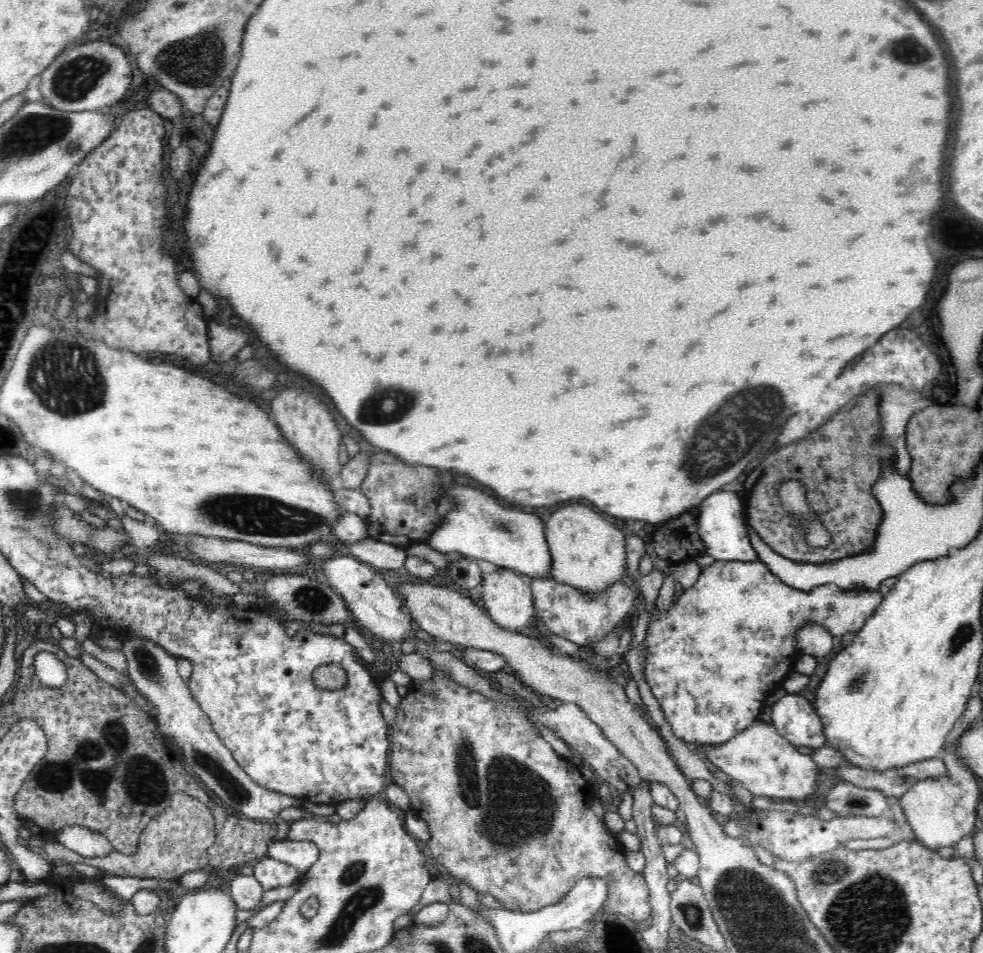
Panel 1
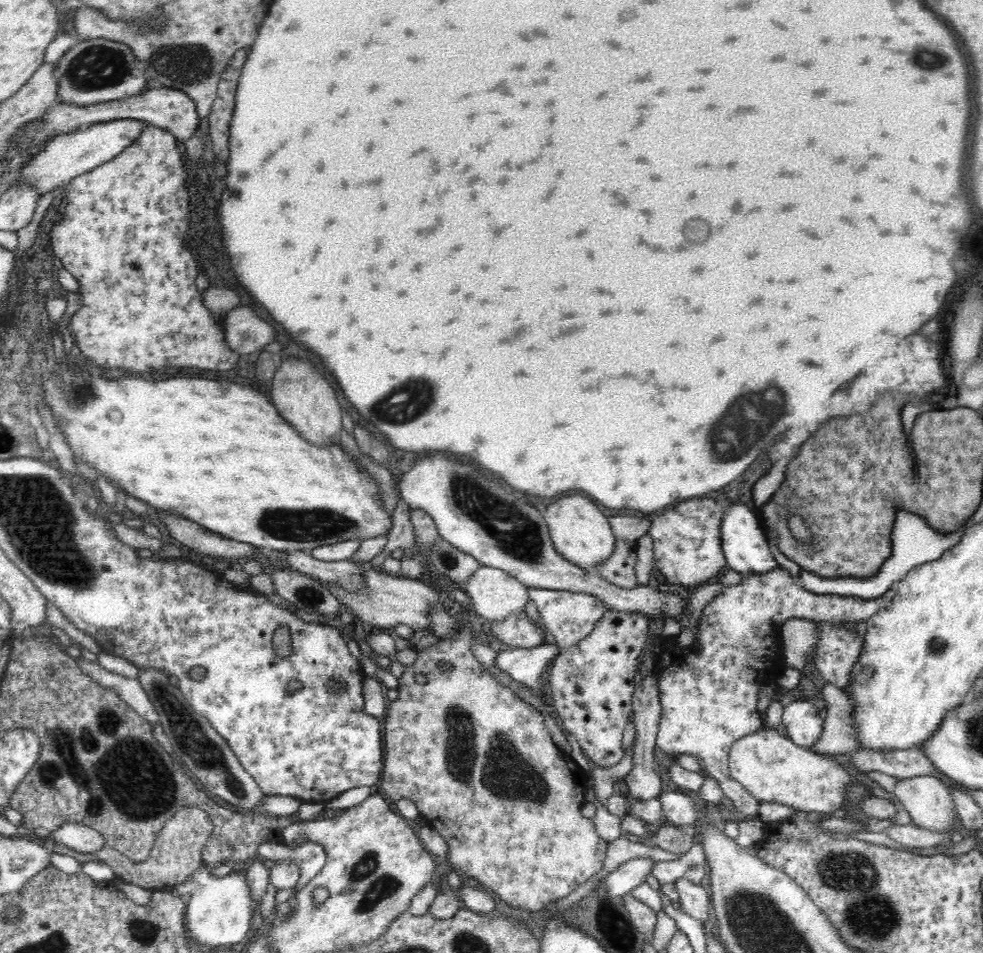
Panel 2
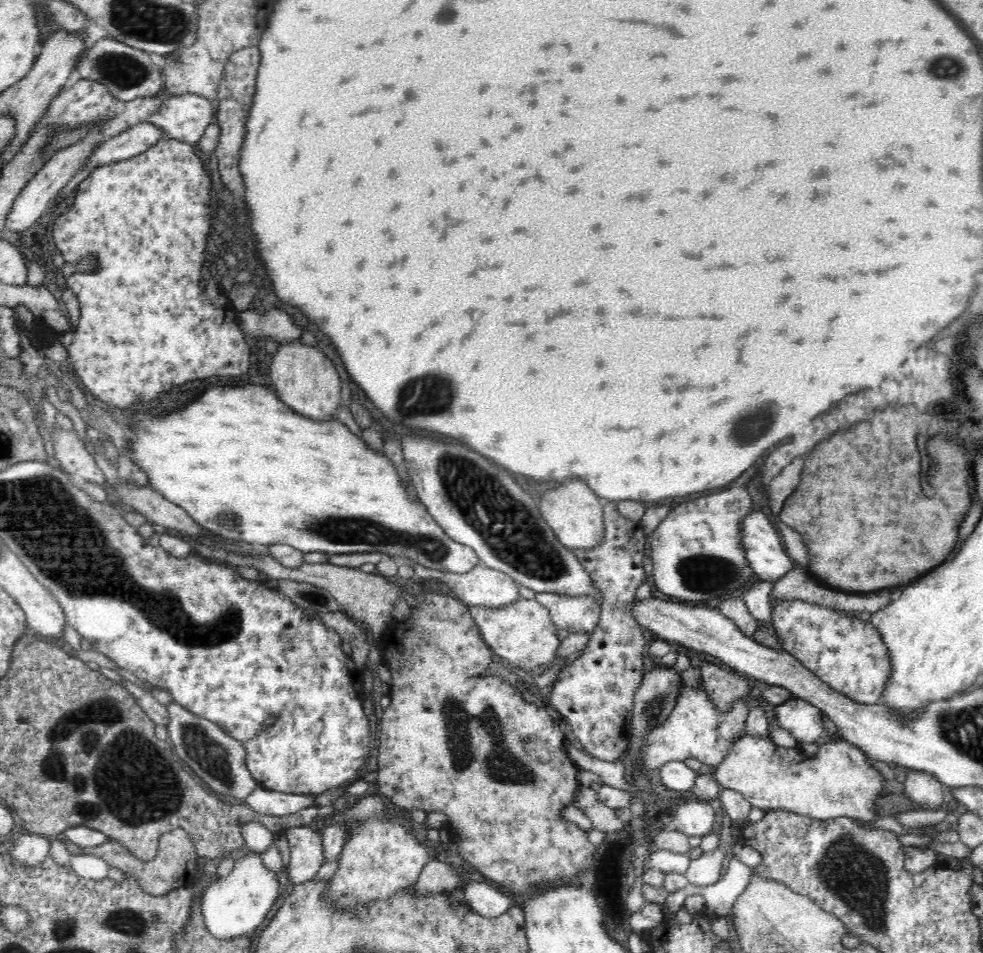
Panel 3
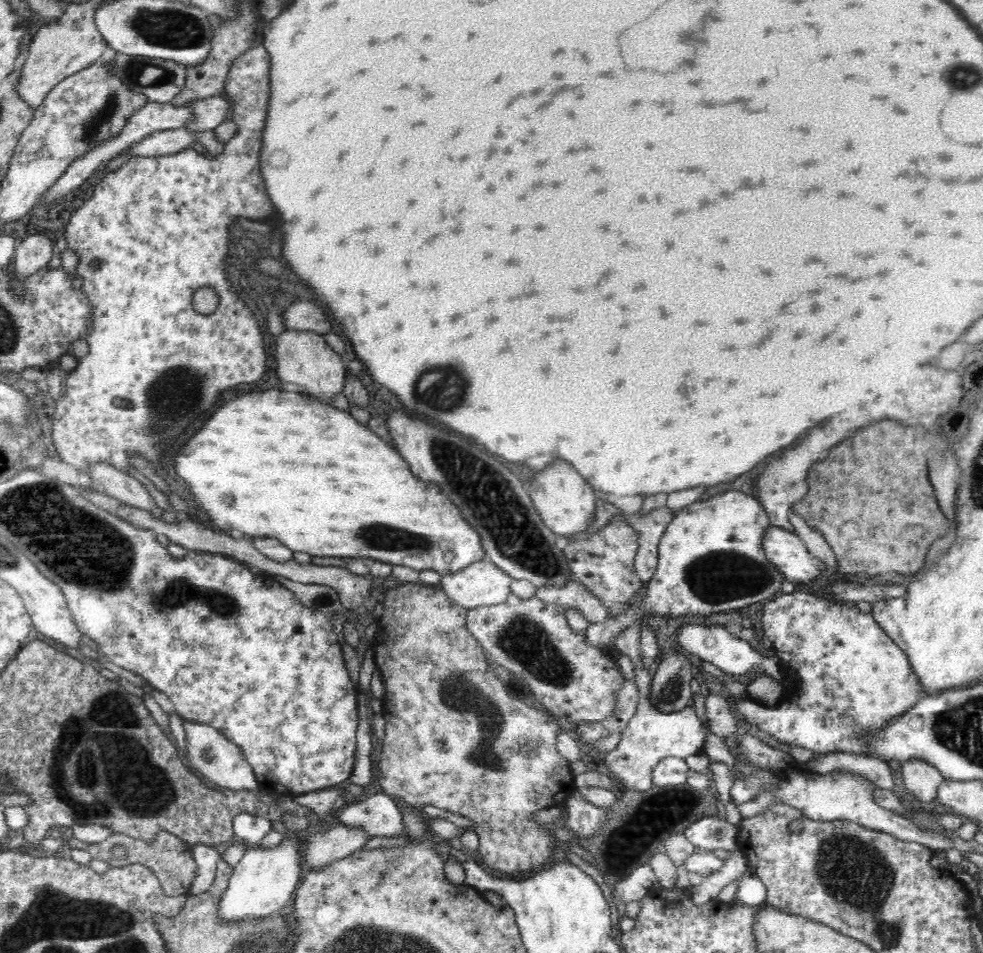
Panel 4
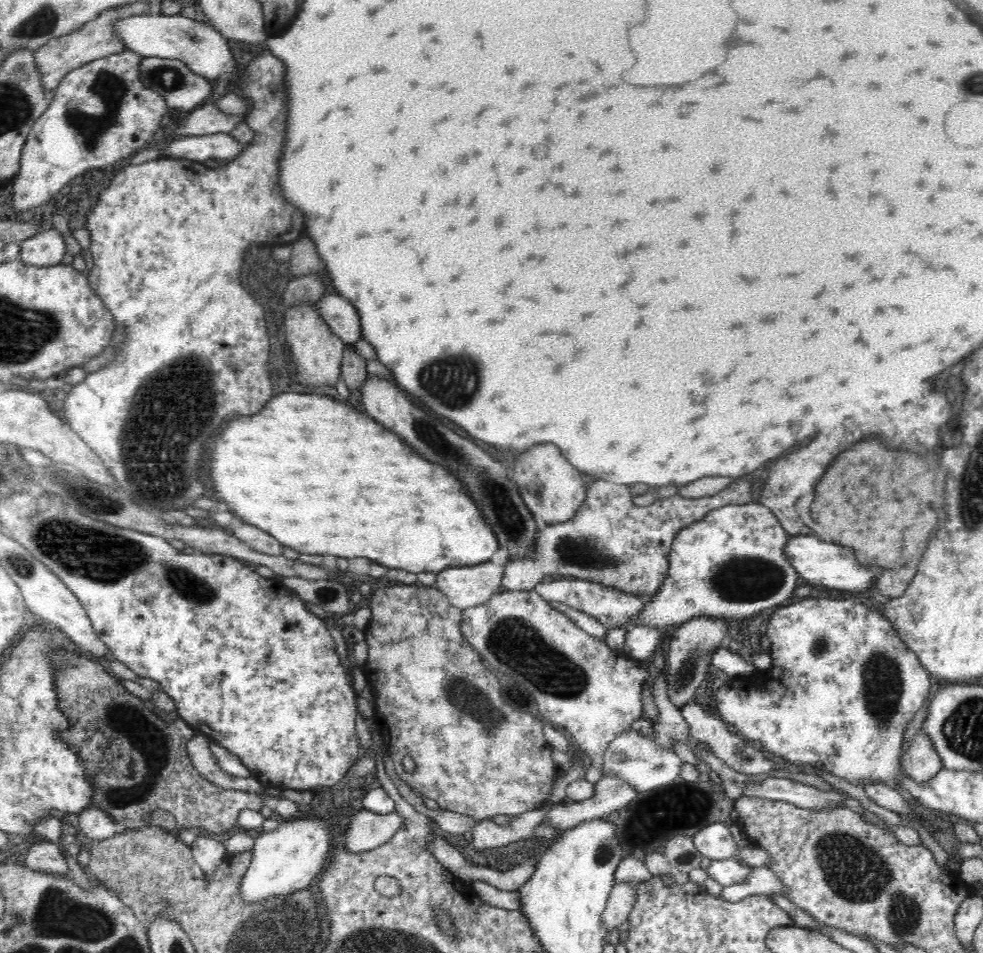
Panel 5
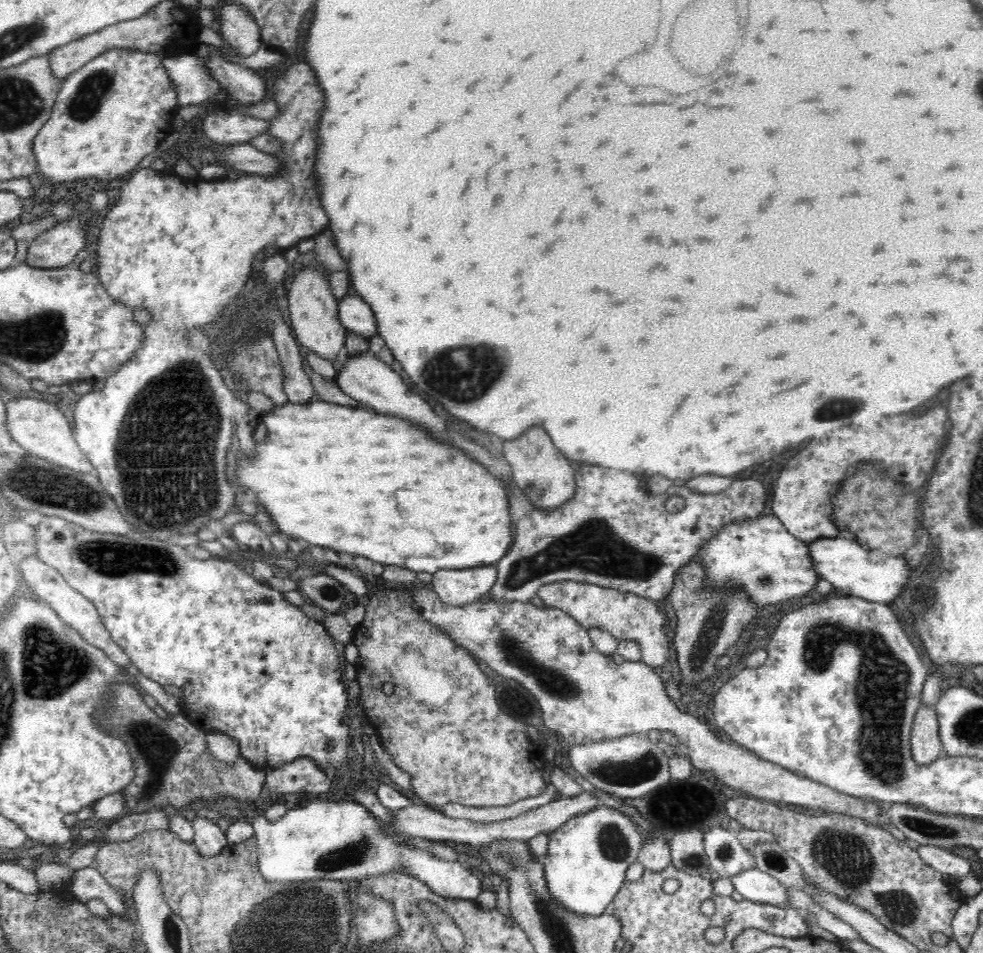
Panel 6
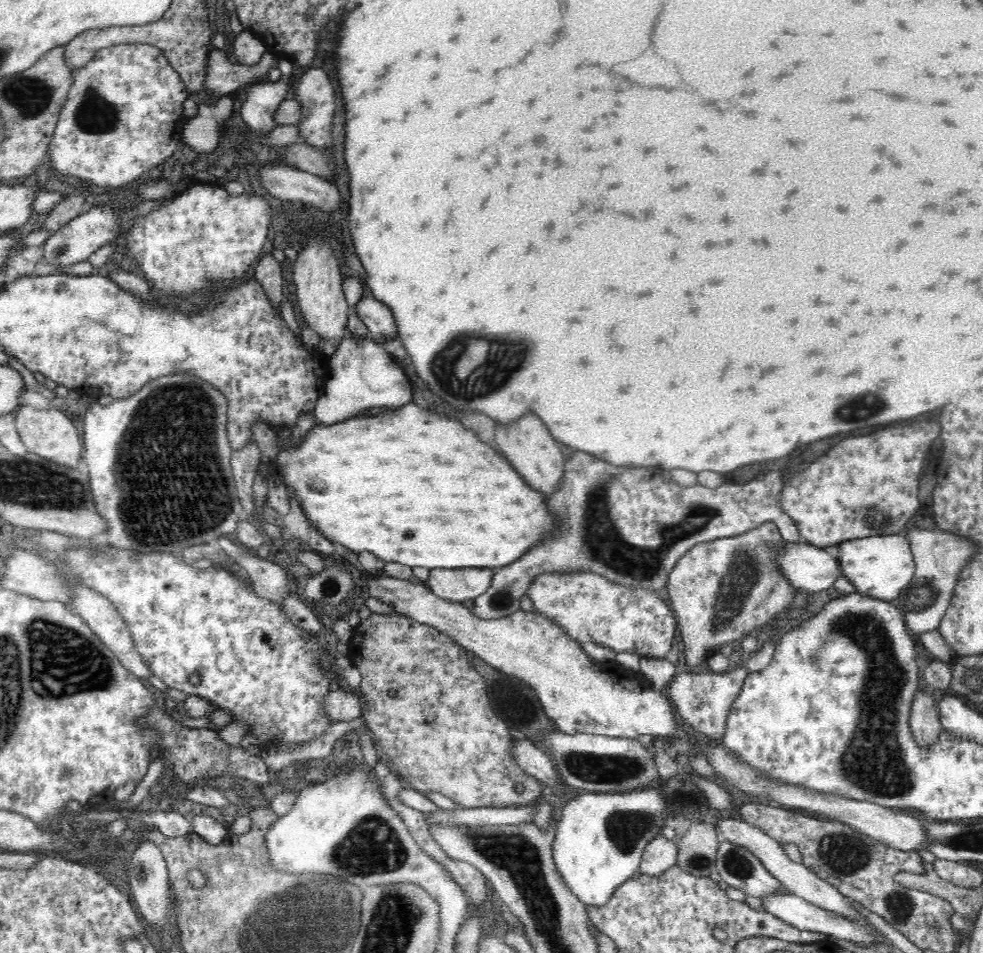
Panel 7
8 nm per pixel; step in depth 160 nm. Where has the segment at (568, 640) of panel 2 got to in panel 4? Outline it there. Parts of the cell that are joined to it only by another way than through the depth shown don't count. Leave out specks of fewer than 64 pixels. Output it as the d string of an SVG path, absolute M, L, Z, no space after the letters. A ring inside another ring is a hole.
M572 580L564 588L542 586L536 590L535 596L544 602L557 604L565 610L579 610L589 624L604 622L609 618L607 606L578 581Z

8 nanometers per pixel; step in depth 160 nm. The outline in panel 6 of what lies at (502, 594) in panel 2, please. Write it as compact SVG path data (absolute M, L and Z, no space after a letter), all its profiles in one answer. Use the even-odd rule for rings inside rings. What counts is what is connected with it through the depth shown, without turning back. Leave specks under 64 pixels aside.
M495 565L469 569L438 569L428 585L444 604L462 606L480 601L497 580Z

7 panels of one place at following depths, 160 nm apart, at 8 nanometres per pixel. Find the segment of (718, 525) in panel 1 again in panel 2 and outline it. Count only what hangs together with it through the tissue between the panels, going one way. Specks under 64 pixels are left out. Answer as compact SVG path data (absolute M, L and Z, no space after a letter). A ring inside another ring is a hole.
M732 503L725 510L721 520L720 537L722 537L722 550L728 568L736 572L765 573L769 570L778 569L778 563L768 548L767 530L763 528L758 516L744 503Z

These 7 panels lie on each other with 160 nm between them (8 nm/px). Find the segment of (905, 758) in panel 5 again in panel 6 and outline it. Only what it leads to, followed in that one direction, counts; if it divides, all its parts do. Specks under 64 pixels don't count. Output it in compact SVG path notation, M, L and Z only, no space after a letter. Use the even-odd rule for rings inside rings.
M920 704L911 730L911 755L920 766L934 762L944 754L939 722L934 706Z

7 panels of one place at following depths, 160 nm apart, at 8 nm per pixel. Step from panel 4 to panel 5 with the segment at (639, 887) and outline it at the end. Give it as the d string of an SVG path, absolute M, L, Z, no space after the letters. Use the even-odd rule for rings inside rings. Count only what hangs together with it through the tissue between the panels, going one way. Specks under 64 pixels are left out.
M620 882L612 888L603 913L603 922L608 933L628 920L637 900L637 882Z

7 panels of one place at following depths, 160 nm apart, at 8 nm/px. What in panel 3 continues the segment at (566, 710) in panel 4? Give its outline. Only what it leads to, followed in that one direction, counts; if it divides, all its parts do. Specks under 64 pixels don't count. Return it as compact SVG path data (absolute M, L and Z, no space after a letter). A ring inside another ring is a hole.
M518 598L516 602L498 608L482 605L468 605L472 619L478 625L484 642L492 649L495 658L500 658L518 666L530 676L542 676L544 670L550 668L564 668L567 656L555 656L561 640L556 632L558 628L551 621L549 610L542 606L535 598Z

